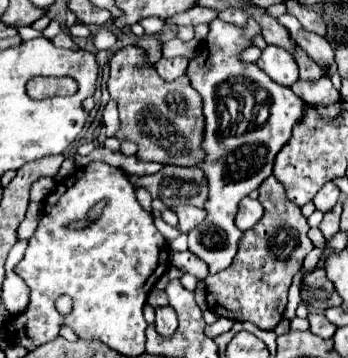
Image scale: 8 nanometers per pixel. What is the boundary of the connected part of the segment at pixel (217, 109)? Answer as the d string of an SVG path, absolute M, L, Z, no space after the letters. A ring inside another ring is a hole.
M216 18L210 24L210 32L202 42L204 50L190 60L186 76L190 84L198 90L204 100L204 142L202 150L206 154L200 170L208 182L208 200L204 204L210 218L196 226L188 234L190 250L208 264L210 274L216 274L232 264L242 232L234 226L234 216L238 202L248 196L252 190L258 190L260 184L272 174L274 158L284 148L284 142L292 138L292 126L300 122L300 110L306 102L298 98L290 88L278 86L260 70L254 62L242 62L242 50L252 46L254 36L260 34L254 18L248 18L246 26L236 26ZM248 82L266 90L266 100L256 106L254 94L248 90ZM230 94L230 96L226 96ZM264 112L264 118L260 114Z

